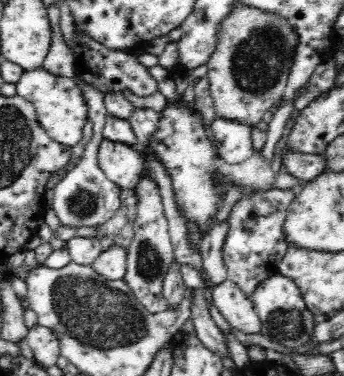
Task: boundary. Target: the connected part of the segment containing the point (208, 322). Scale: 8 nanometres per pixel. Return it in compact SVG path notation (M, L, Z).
M196 288L194 290L194 306L192 306L192 319L194 319L194 328L198 338L203 345L211 350L218 357L231 358L230 346L228 346L228 336L222 333L206 307L204 289Z

